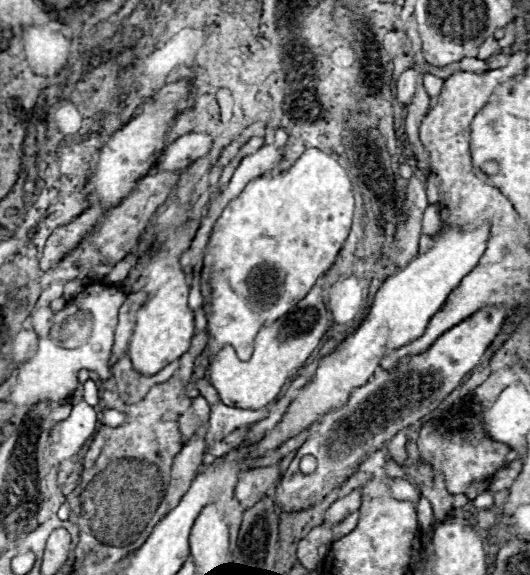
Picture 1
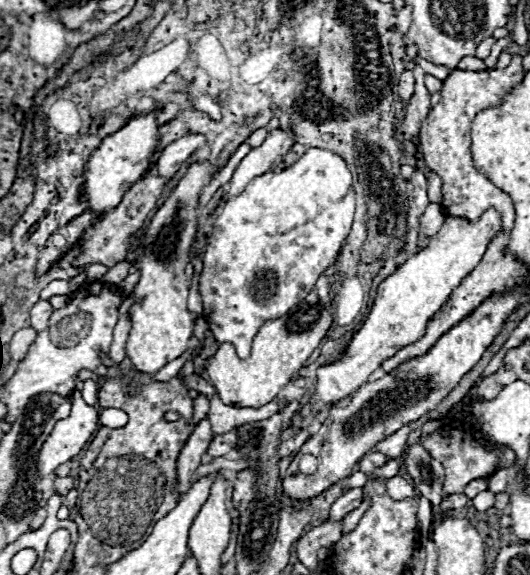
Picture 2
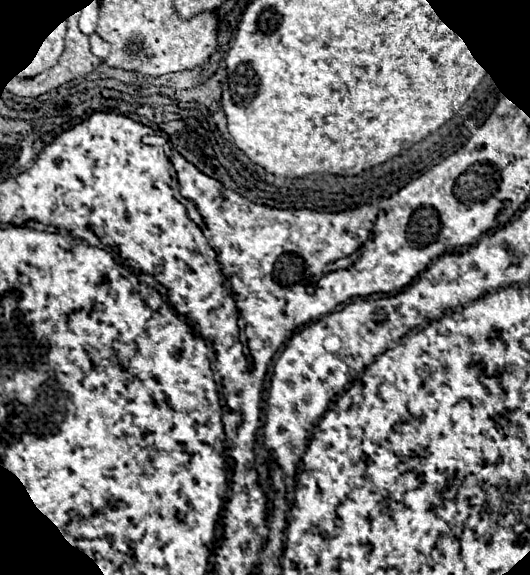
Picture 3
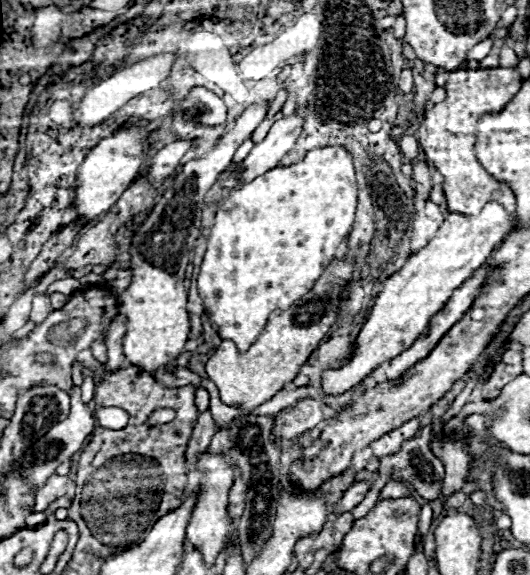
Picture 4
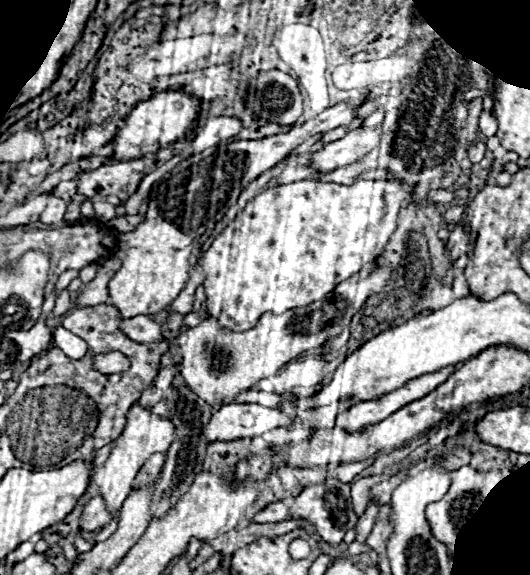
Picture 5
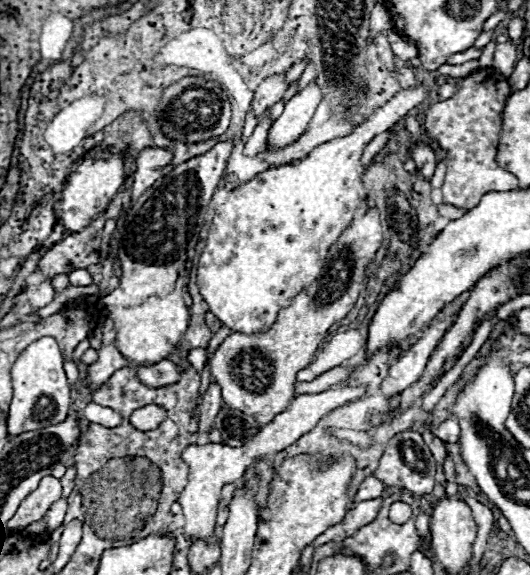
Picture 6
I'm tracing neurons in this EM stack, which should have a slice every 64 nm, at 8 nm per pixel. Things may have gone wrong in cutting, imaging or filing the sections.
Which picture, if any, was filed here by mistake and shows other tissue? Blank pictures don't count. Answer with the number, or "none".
3

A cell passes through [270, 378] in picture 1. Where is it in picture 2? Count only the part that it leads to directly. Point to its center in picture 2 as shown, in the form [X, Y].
[282, 346]

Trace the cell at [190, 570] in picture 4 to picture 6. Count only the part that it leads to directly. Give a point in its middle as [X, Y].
[202, 556]

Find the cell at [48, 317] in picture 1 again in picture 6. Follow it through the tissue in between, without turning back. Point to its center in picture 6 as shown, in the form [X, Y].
[40, 295]

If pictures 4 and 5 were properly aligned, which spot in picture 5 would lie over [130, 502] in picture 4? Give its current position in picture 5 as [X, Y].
[56, 431]

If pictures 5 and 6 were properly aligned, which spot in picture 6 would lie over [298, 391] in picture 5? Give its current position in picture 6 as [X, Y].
[336, 370]

